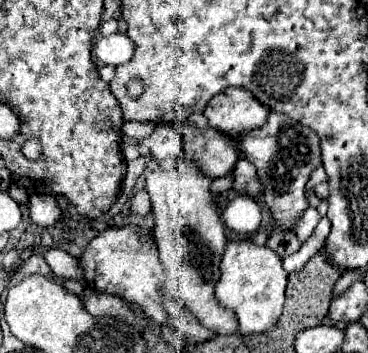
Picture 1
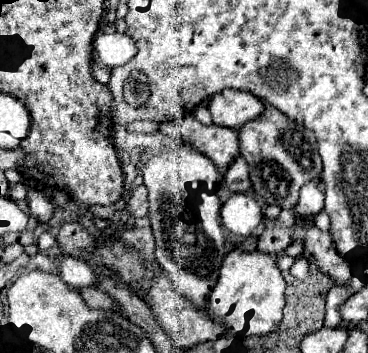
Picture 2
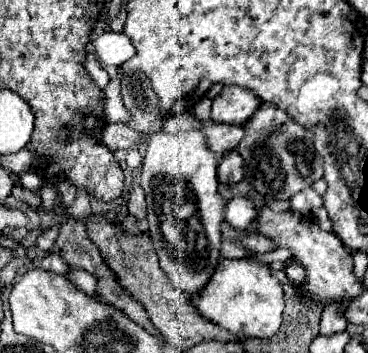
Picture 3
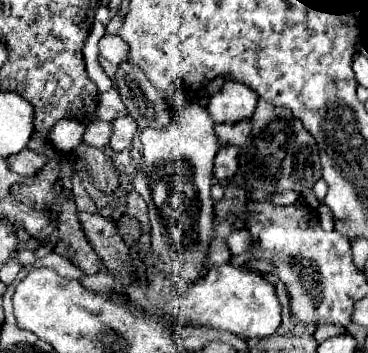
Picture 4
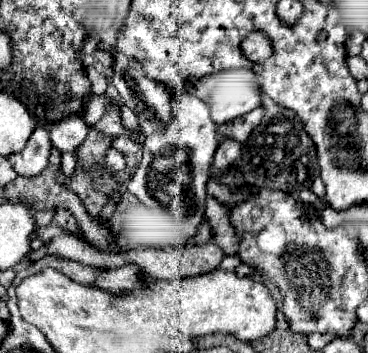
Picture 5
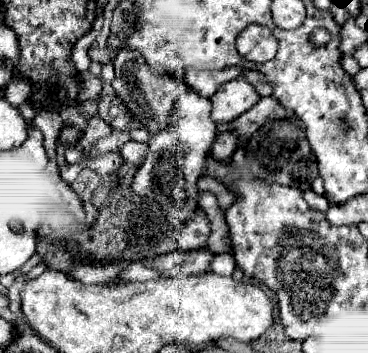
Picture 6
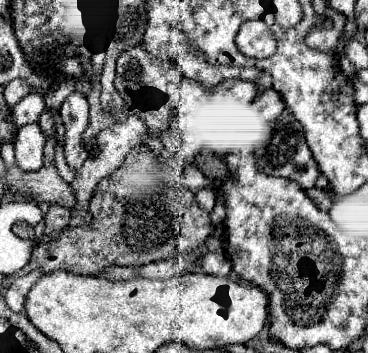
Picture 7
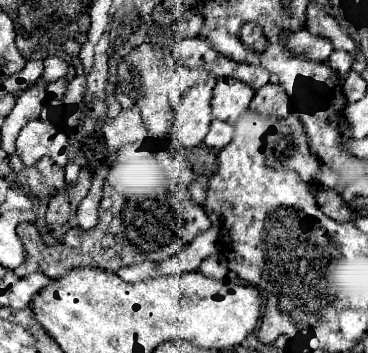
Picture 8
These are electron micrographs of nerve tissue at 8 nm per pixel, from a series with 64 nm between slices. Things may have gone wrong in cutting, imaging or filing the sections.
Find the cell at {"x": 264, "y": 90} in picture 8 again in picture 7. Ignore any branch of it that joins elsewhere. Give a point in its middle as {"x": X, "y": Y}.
{"x": 269, "y": 104}

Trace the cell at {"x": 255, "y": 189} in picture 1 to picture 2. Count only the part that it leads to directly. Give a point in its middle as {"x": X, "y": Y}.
{"x": 237, "y": 178}

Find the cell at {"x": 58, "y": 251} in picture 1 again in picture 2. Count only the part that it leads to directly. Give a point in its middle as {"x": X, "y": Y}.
{"x": 76, "y": 274}

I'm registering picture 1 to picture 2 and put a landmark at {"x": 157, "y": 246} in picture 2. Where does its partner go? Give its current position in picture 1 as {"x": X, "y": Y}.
{"x": 157, "y": 246}

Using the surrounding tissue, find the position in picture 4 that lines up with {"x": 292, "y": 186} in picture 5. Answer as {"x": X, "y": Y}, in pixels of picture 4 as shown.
{"x": 292, "y": 186}

